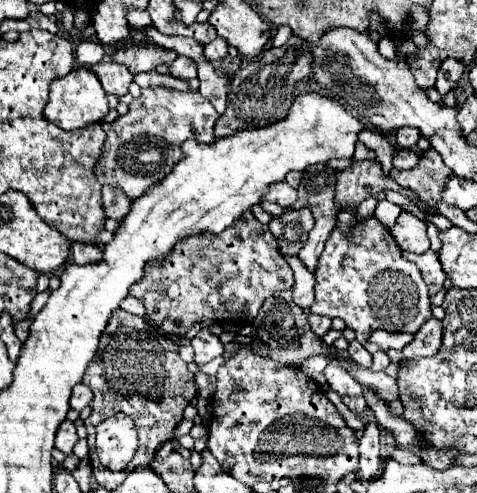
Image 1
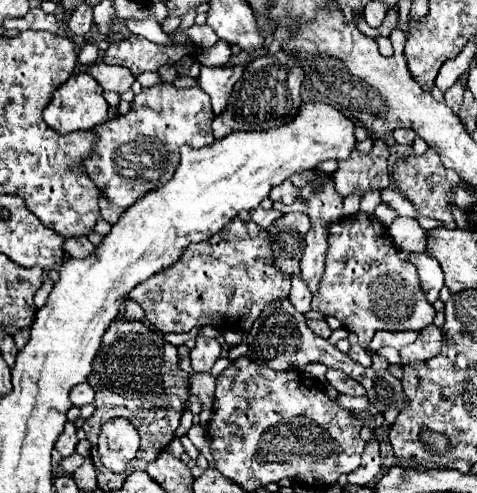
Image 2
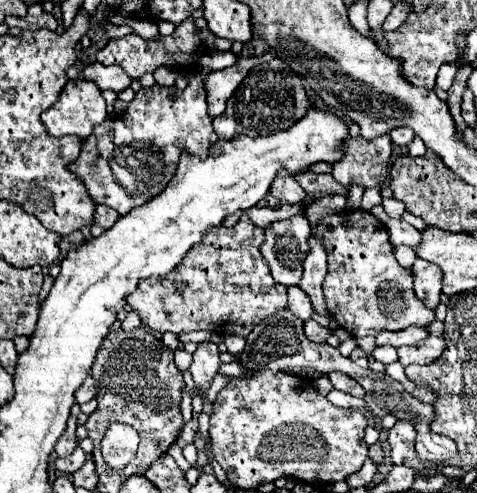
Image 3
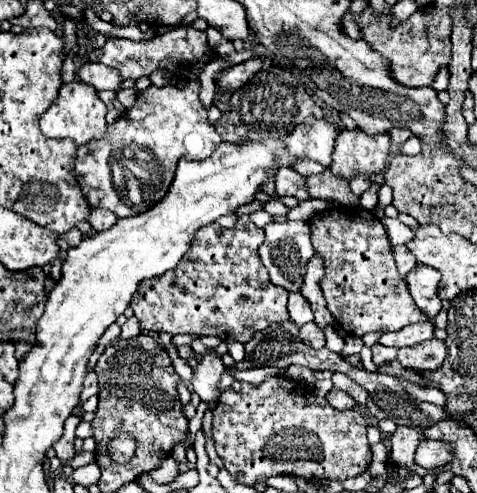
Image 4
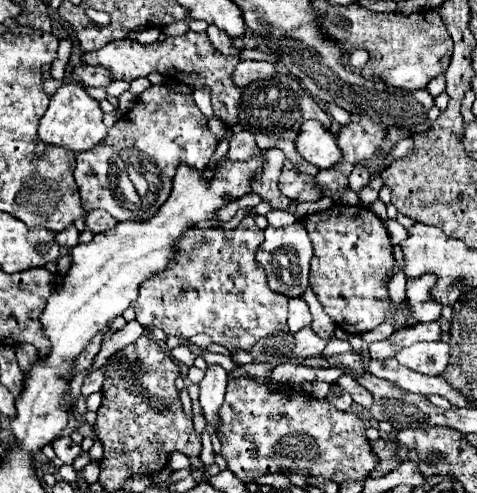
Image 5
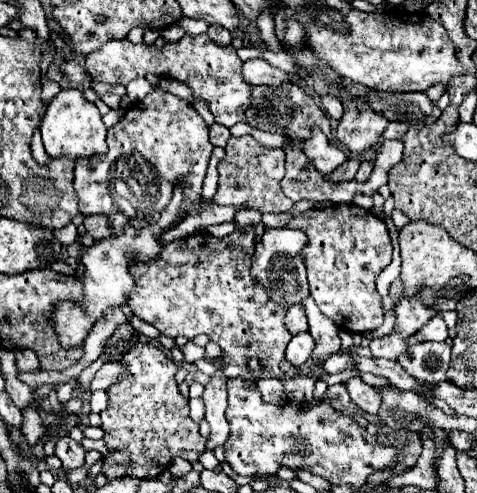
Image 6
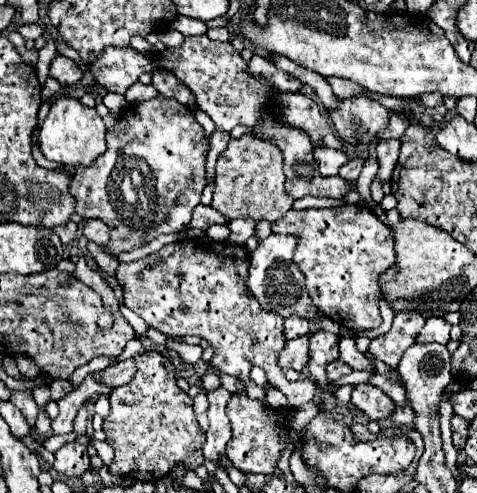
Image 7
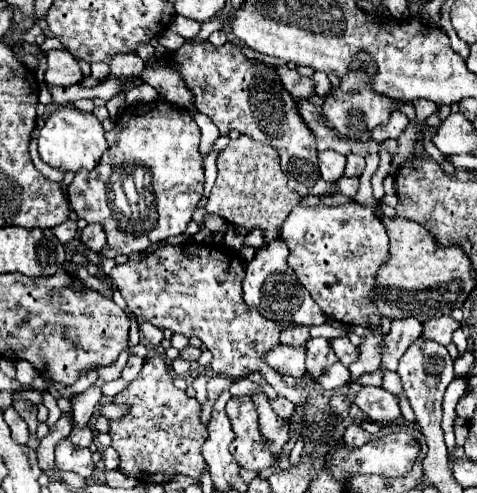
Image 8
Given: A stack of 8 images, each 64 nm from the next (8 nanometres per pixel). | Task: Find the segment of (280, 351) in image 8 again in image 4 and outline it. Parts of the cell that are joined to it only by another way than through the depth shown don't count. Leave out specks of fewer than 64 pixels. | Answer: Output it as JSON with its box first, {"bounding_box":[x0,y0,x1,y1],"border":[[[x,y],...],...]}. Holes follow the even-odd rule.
{"bounding_box":[300,322,326,350],"border":[[[308,322],[308,324],[304,324],[304,326],[300,328],[300,340],[302,340],[304,344],[316,348],[316,350],[318,350],[318,348],[324,348],[324,344],[326,344],[324,334],[320,332],[320,328],[316,328],[314,322]]]}

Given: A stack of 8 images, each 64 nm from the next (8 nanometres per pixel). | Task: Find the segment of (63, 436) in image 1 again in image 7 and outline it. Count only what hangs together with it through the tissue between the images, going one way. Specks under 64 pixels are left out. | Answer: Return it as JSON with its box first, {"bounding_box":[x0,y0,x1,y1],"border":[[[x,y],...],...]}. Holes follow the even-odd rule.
{"bounding_box":[52,442,90,476],"border":[[[68,442],[64,444],[56,454],[54,454],[54,464],[52,468],[64,476],[82,476],[86,470],[90,470],[90,456],[86,452],[86,446],[78,442]]]}

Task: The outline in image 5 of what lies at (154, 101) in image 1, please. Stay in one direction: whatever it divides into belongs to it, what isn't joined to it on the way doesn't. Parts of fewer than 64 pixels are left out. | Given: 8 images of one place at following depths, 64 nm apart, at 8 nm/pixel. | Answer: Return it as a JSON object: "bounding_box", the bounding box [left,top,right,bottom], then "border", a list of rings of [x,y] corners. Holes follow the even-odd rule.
{"bounding_box":[74,86,218,222],"border":[[[150,86],[144,96],[140,96],[140,100],[134,104],[134,108],[108,130],[108,136],[100,148],[94,148],[94,152],[76,154],[74,178],[82,198],[82,208],[86,212],[106,210],[118,222],[144,222],[156,216],[158,208],[168,200],[172,178],[178,166],[186,164],[188,168],[204,172],[216,146],[218,142],[214,140],[212,132],[208,132],[208,120],[194,104],[192,94],[182,96],[168,90],[166,86]],[[118,160],[124,162],[120,164],[120,170],[132,166],[144,176],[144,180],[148,182],[148,204],[142,204],[136,210],[128,210],[122,206],[112,188],[112,168],[118,168]]]}

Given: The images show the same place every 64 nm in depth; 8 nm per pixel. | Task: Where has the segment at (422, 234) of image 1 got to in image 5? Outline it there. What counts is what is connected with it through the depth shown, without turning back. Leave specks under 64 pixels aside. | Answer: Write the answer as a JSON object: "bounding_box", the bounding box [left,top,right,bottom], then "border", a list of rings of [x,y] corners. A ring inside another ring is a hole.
{"bounding_box":[386,220,406,244],"border":[[[388,220],[388,222],[386,222],[386,228],[388,228],[388,234],[390,234],[392,244],[400,244],[400,242],[404,240],[404,236],[406,236],[406,228],[400,226],[396,220]]]}

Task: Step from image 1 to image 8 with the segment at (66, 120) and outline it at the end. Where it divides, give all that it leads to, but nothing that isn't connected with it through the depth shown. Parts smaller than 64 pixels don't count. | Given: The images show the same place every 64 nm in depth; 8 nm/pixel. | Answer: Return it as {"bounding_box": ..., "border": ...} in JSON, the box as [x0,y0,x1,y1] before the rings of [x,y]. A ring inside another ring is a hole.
{"bounding_box":[38,106,106,172],"border":[[[60,106],[44,124],[38,134],[38,154],[40,160],[62,172],[94,170],[100,162],[100,156],[106,152],[106,140],[102,124],[94,114],[80,112],[72,106]]]}

